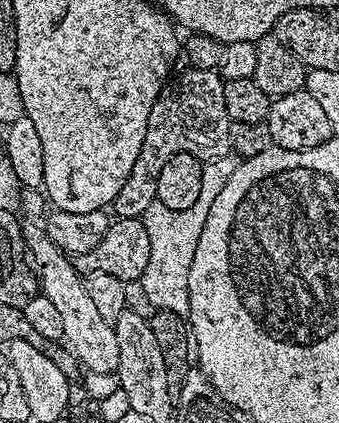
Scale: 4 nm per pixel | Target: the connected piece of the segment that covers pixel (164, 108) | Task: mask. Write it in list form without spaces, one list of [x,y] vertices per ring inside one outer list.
[[[190,68],[178,77],[167,79],[160,90],[156,102],[152,106],[152,114],[148,114],[148,126],[144,134],[144,142],[140,146],[140,154],[136,154],[136,162],[132,166],[132,174],[124,178],[124,186],[120,186],[120,194],[116,194],[112,205],[115,217],[123,220],[136,220],[146,213],[148,206],[155,203],[154,183],[160,178],[160,166],[172,158],[172,154],[192,154],[197,160],[209,162],[219,160],[221,156],[231,155],[230,126],[228,110],[224,110],[224,81],[217,71],[196,70]]]

